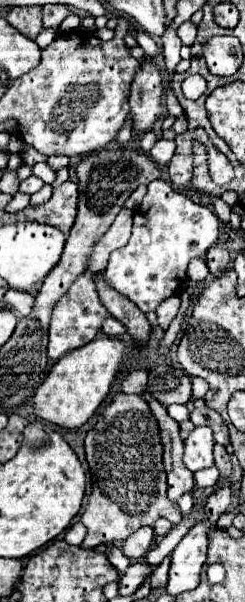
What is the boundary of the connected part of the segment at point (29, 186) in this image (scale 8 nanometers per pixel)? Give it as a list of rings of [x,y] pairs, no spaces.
[[[32,175],[32,177],[28,177],[26,181],[22,181],[22,183],[20,183],[20,191],[22,191],[22,193],[32,195],[32,193],[36,193],[36,191],[38,191],[42,185],[44,185],[44,181]]]

